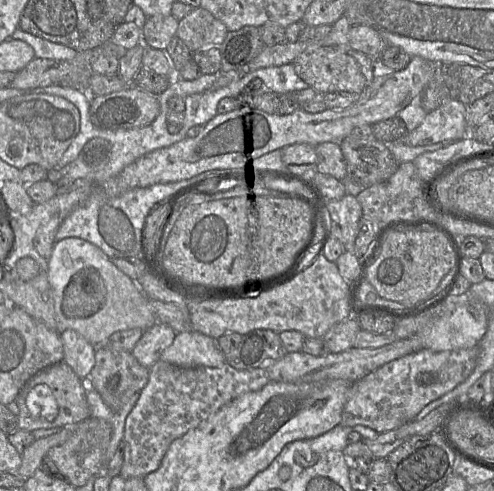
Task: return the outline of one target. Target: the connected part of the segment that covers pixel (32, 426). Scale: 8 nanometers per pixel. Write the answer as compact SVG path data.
M63 361L35 374L22 387L15 401L19 407L17 426L28 432L37 429L61 429L91 417L87 403L86 380L79 378Z

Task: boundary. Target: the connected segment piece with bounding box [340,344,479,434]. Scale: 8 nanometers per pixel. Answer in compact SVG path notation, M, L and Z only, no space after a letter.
M478 344L467 349L434 351L421 349L390 361L364 378L352 383L340 425L363 425L385 433L414 420L430 402L442 397L464 382L475 369Z

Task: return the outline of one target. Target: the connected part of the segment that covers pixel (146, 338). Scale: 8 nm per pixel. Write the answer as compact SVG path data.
M157 322L144 330L132 354L142 366L149 369L160 360L162 352L173 343L176 334L168 324Z

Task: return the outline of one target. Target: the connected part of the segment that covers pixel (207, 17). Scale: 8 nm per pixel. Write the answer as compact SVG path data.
M199 6L179 20L177 35L195 52L209 46L220 46L228 31L223 22Z

